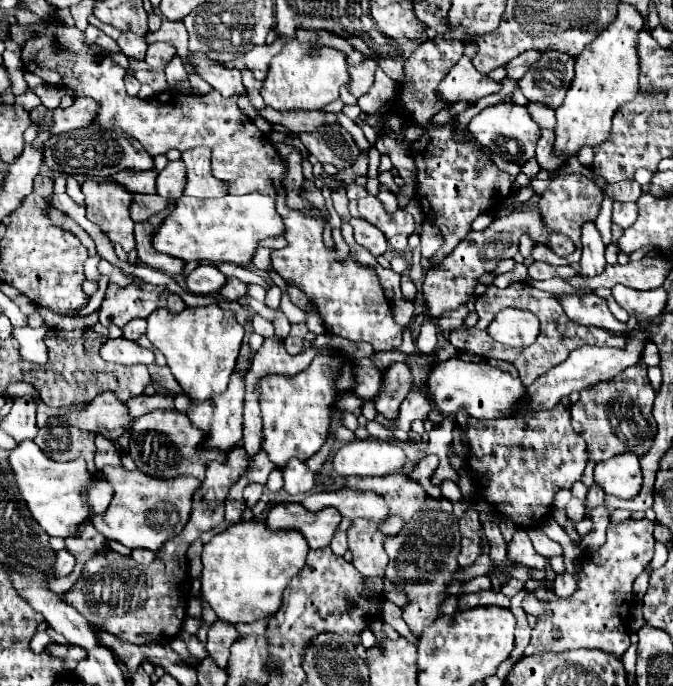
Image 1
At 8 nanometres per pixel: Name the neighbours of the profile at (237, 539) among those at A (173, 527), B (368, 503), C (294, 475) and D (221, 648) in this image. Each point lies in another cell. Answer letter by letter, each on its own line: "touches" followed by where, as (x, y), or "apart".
A: apart
B: apart
C: apart
D: touches (225, 621)

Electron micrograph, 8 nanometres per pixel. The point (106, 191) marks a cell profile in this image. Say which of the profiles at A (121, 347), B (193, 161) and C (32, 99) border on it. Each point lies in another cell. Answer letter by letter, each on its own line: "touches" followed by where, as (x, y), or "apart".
A: apart
B: apart
C: apart

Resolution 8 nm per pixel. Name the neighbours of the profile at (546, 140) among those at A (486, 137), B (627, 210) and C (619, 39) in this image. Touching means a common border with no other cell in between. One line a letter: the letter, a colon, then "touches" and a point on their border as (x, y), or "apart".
A: touches (536, 142)
B: apart
C: touches (554, 149)

